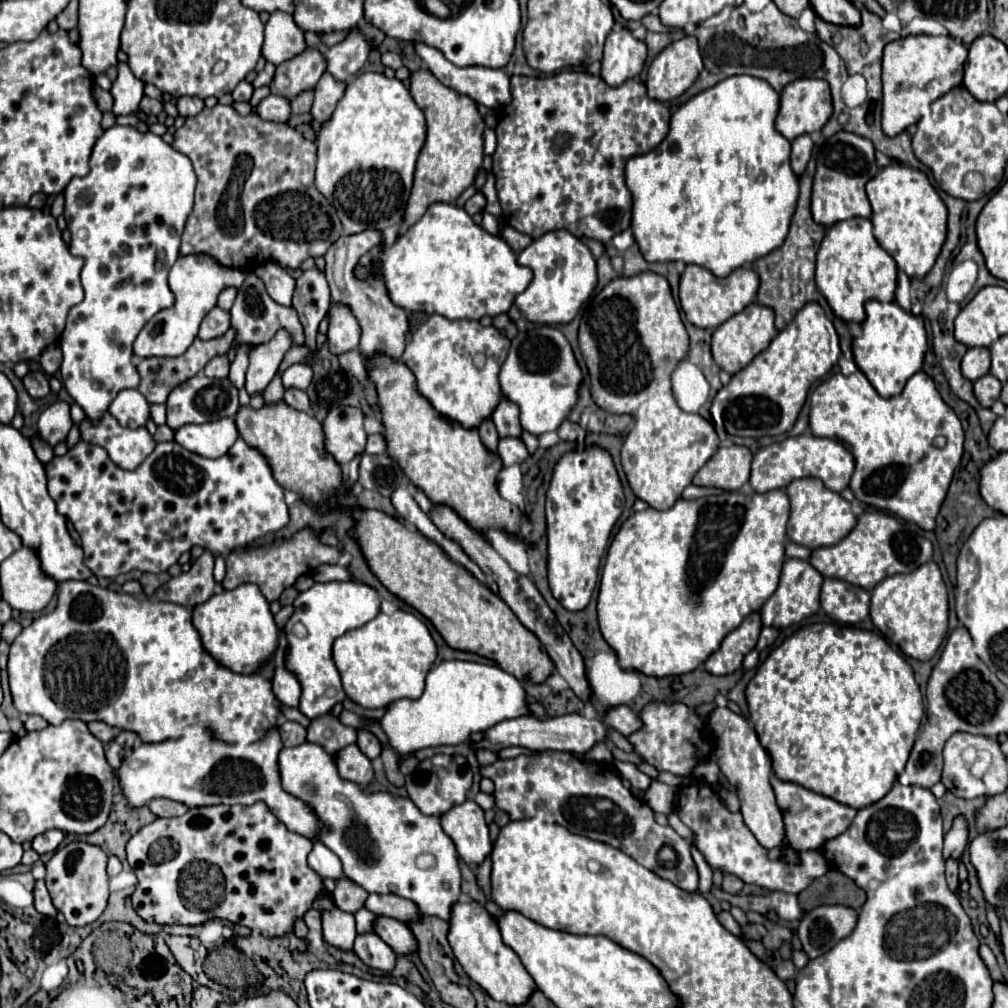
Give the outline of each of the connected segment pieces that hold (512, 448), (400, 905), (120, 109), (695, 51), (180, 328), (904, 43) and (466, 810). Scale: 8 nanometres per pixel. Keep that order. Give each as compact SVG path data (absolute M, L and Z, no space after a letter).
M500 438L498 442L498 454L504 462L504 466L524 462L528 458L528 450L520 438Z
M370 894L366 900L366 908L378 916L388 916L388 918L396 918L404 924L414 924L416 920L420 920L420 910L416 904L412 904L412 900L404 900L400 896L392 896L392 894Z
M118 62L118 78L114 80L110 94L114 98L112 106L114 116L136 114L140 100L144 98L144 82L132 74L128 64Z
M694 36L672 42L654 58L648 70L648 96L660 102L680 96L696 82L702 68L700 48Z
M190 254L190 256L180 256L176 260L176 264L170 270L168 276L168 286L176 298L176 302L166 308L160 310L136 336L134 340L134 354L138 358L152 358L152 356L180 356L186 352L186 348L194 342L196 334L198 334L198 326L202 322L202 318L216 306L216 298L218 294L228 288L240 288L240 284L244 282L246 272L238 270L238 268L224 268L222 264L218 264L216 260L212 260L210 256L204 254Z
M906 36L894 42L888 42L884 48L882 60L882 84L884 84L884 102L882 102L882 130L886 136L896 136L904 132L910 124L916 124L922 118L918 112L922 106L932 104L936 98L944 96L948 90L962 84L964 62L968 48L952 36Z
M468 798L440 816L444 832L454 840L458 856L466 864L482 864L492 852L492 840L484 820L484 810Z

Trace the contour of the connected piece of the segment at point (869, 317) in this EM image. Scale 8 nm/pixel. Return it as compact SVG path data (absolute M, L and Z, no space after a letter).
M866 302L866 320L862 322L862 336L854 338L852 352L854 362L876 388L882 398L890 398L902 392L906 380L922 368L924 354L928 348L926 328L922 316L902 310L896 302Z

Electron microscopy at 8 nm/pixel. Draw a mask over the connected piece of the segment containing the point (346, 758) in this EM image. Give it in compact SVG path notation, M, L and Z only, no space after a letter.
M350 744L336 754L336 766L338 766L338 774L344 780L356 782L360 786L368 786L374 778L372 762L360 752L356 744Z

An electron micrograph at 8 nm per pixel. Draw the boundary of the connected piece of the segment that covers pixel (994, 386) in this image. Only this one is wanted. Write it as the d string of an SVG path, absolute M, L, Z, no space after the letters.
M986 374L974 382L974 396L984 408L990 408L998 400L1000 390L1002 390L1002 384L992 374Z

